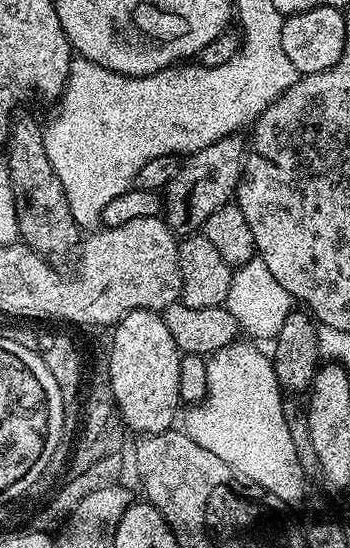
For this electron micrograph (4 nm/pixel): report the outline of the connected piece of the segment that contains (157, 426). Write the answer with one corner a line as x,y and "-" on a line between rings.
135,310
116,323
112,334
112,351
106,365
112,380
112,395
120,420
136,436
161,434
173,429
180,401
180,360
182,354
174,342
163,317
155,310

